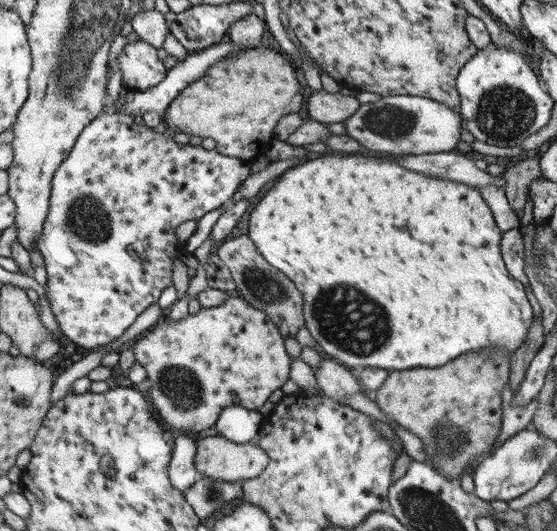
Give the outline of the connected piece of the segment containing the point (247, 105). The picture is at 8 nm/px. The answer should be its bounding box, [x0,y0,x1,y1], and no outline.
[163,48,306,161]

